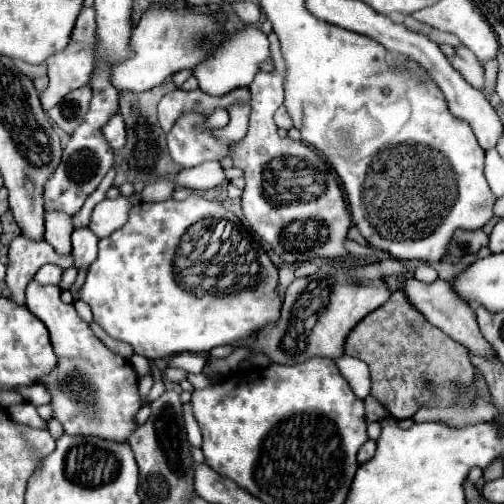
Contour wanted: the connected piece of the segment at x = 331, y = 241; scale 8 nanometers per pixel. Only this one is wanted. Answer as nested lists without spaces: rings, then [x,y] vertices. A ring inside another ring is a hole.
[[[259,72],[249,86],[251,90],[251,116],[249,116],[249,132],[243,140],[235,142],[229,148],[229,158],[235,168],[241,168],[245,174],[245,192],[243,192],[243,214],[249,220],[251,228],[271,244],[271,248],[289,264],[303,262],[307,258],[339,258],[345,256],[343,240],[347,238],[347,230],[351,226],[351,216],[347,212],[343,192],[335,180],[335,174],[327,166],[327,162],[303,142],[295,142],[291,138],[279,138],[277,126],[273,122],[275,110],[283,104],[283,76],[281,74],[265,74]]]

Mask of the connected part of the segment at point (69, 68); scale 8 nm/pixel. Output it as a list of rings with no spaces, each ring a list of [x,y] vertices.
[[[83,8],[81,16],[77,18],[77,24],[73,28],[73,40],[69,42],[69,48],[65,48],[65,52],[59,52],[57,56],[51,56],[47,60],[49,88],[39,96],[45,110],[53,108],[53,104],[57,104],[71,90],[77,90],[89,82],[89,72],[93,70],[93,48],[95,48],[95,10]]]

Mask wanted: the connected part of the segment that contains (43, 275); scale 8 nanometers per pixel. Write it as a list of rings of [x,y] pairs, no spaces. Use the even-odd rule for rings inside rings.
[[[45,264],[37,274],[35,274],[35,280],[39,284],[59,284],[61,280],[61,274],[63,274],[63,268],[55,266],[55,264]]]

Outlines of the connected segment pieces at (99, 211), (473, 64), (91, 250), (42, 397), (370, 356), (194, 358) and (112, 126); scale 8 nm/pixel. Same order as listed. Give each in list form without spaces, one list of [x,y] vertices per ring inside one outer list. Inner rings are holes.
[[[119,196],[115,200],[103,200],[101,204],[95,206],[93,216],[91,216],[91,224],[89,228],[99,236],[105,238],[111,232],[115,232],[117,228],[121,228],[127,222],[127,214],[131,210],[131,202],[127,196]]]
[[[465,46],[457,48],[457,54],[453,56],[451,64],[463,74],[463,78],[477,90],[485,88],[485,78],[483,78],[483,66],[481,62],[473,56],[473,52],[469,52]]]
[[[77,228],[73,232],[73,260],[77,270],[89,270],[89,266],[97,258],[97,242],[99,238],[89,228]]]
[[[33,384],[33,386],[25,386],[25,388],[19,388],[15,390],[19,392],[29,404],[33,406],[41,406],[41,404],[49,404],[49,392],[45,390],[45,386],[41,384]]]
[[[403,290],[393,292],[383,306],[367,314],[349,332],[345,354],[369,364],[373,380],[371,396],[375,396],[397,420],[411,418],[419,408],[461,406],[449,384],[457,382],[463,388],[471,388],[475,382],[469,350],[427,322],[425,316],[409,304]]]
[[[177,354],[177,356],[171,356],[169,366],[183,368],[185,372],[201,372],[205,366],[205,358],[199,354]]]
[[[119,114],[109,120],[109,126],[105,126],[105,138],[109,140],[113,150],[119,150],[125,146],[125,122]]]

